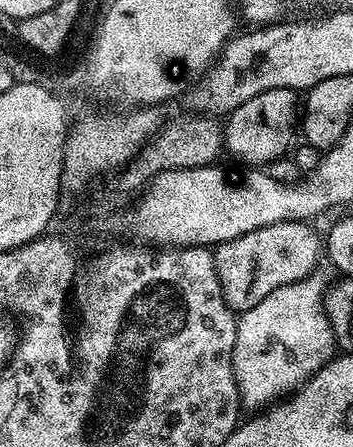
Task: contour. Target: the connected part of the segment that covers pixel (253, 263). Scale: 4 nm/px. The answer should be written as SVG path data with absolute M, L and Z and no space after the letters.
M284 221L265 225L261 229L253 229L241 237L233 237L233 241L225 241L214 248L215 269L217 271L217 281L221 285L223 300L227 306L236 313L242 313L253 309L257 301L265 301L273 289L281 285L296 283L312 274L314 267L321 259L321 235L318 235L307 221Z

